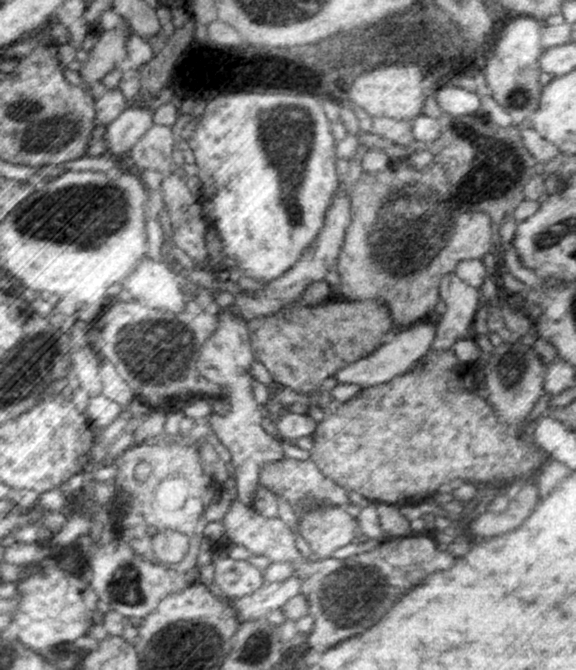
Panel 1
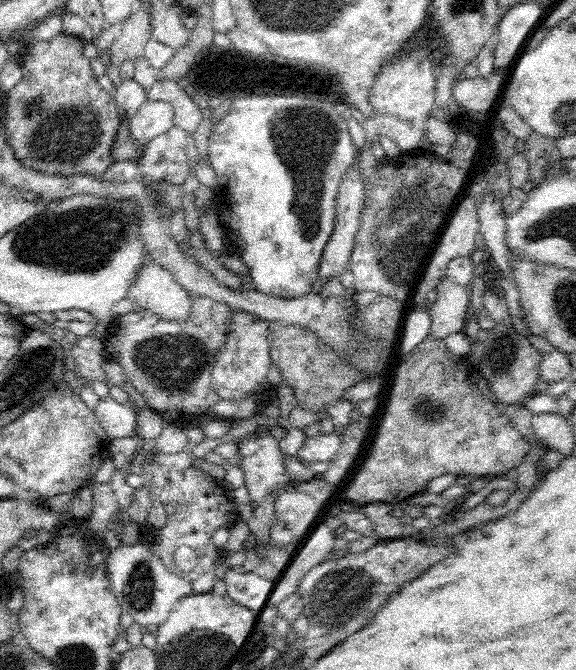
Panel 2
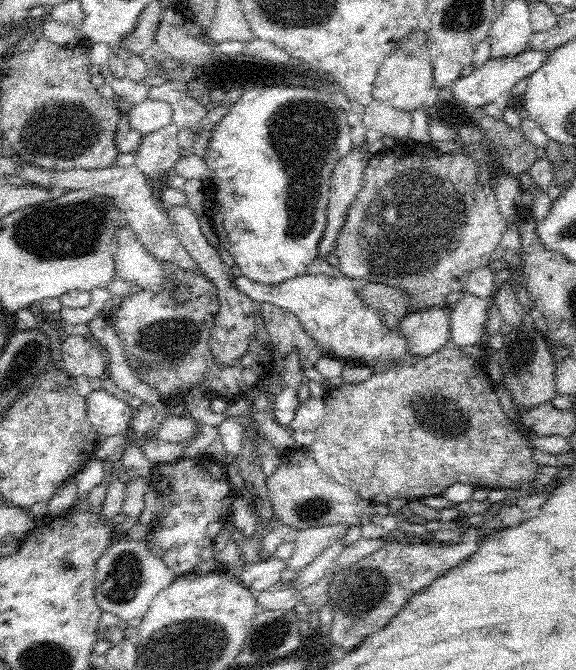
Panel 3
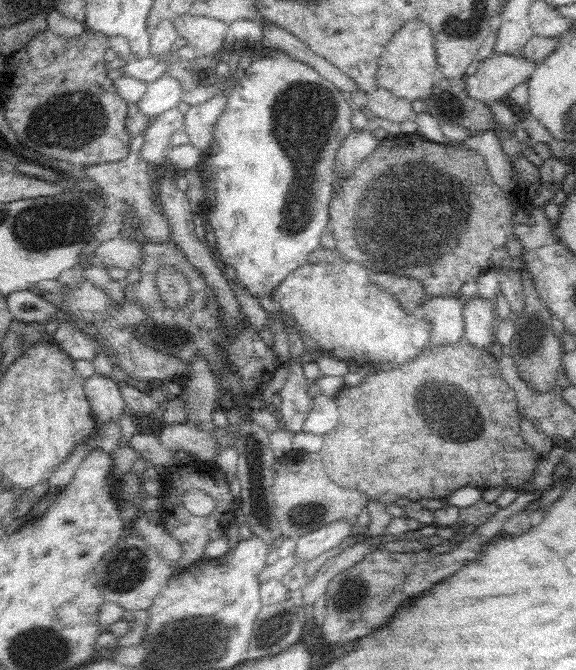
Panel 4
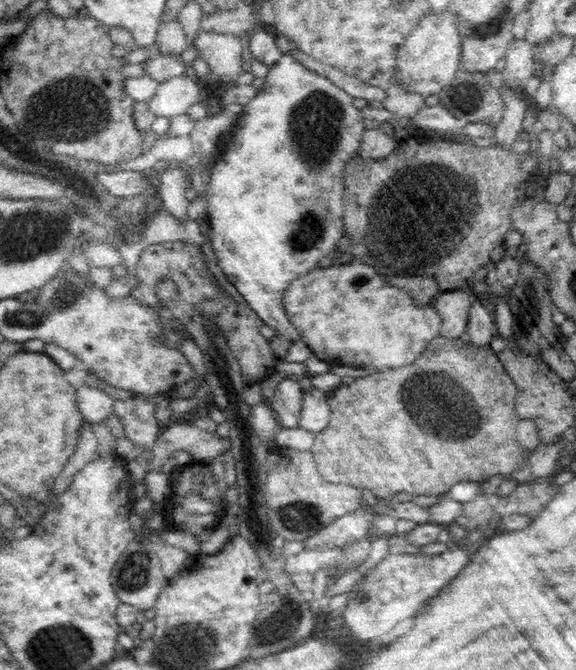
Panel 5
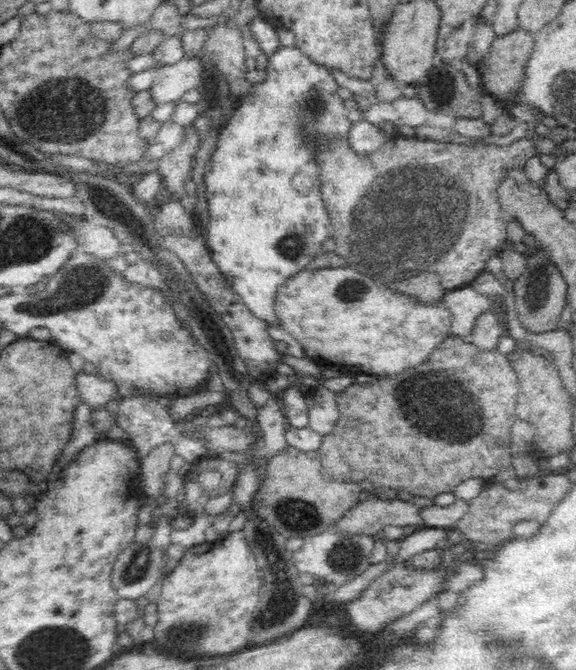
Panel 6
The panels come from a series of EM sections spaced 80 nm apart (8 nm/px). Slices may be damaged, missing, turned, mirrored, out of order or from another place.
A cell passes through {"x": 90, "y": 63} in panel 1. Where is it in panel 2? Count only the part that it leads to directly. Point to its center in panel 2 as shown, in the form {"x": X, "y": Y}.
{"x": 137, "y": 31}

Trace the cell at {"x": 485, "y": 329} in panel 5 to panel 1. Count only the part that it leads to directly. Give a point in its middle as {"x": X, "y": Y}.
{"x": 462, "y": 304}

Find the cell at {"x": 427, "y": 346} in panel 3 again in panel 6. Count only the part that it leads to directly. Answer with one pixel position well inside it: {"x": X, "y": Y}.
{"x": 466, "y": 306}

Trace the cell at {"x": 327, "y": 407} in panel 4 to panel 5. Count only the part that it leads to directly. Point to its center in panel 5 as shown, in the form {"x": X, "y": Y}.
{"x": 315, "y": 415}

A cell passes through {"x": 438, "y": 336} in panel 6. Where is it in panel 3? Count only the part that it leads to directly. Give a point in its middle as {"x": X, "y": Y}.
{"x": 331, "y": 311}

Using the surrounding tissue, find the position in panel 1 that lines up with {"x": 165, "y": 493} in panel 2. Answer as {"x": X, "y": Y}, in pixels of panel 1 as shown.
{"x": 153, "y": 478}

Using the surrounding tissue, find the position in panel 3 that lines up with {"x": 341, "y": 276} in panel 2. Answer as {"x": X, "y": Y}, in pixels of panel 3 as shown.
{"x": 328, "y": 267}

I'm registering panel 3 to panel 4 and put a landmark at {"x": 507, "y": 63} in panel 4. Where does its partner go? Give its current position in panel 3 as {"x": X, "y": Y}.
{"x": 505, "y": 60}

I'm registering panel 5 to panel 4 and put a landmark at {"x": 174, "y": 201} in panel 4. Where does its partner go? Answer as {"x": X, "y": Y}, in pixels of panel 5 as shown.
{"x": 172, "y": 211}

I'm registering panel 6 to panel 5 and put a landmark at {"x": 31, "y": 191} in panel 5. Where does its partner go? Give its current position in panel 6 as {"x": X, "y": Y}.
{"x": 37, "y": 190}

